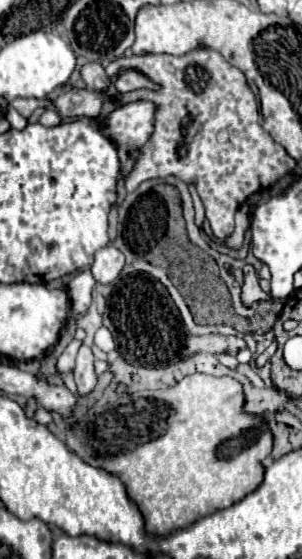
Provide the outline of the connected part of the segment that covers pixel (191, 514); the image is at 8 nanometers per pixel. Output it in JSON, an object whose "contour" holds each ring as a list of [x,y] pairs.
{"contour":[[[203,373],[187,375],[183,381],[179,381],[175,387],[169,387],[169,389],[137,391],[137,393],[131,393],[127,397],[117,399],[115,403],[95,405],[81,417],[81,423],[77,427],[73,427],[73,431],[65,429],[65,433],[67,433],[67,447],[71,451],[75,451],[81,459],[91,463],[93,467],[107,469],[109,473],[117,475],[125,483],[125,487],[129,491],[129,497],[137,503],[137,507],[141,509],[141,513],[145,517],[147,533],[157,535],[157,537],[165,537],[171,531],[189,527],[197,519],[201,519],[205,515],[211,515],[211,513],[215,513],[219,509],[227,509],[227,507],[239,503],[245,495],[253,493],[263,483],[263,473],[265,473],[265,465],[263,463],[265,463],[265,459],[271,457],[273,441],[275,441],[275,435],[267,427],[265,419],[261,415],[251,415],[251,413],[245,411],[245,393],[243,393],[243,385],[237,379],[233,379],[233,377],[213,377],[213,375],[203,375]]]}

